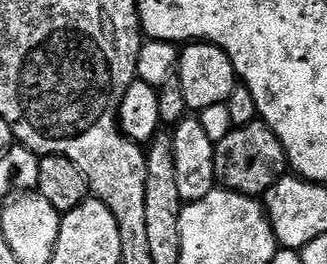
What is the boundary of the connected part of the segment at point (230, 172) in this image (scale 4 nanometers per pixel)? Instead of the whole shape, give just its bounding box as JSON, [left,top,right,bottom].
[215,119,288,197]

